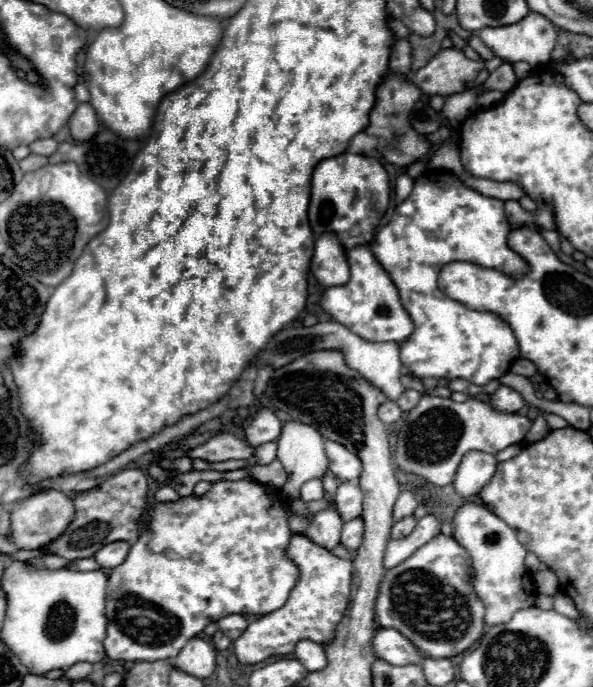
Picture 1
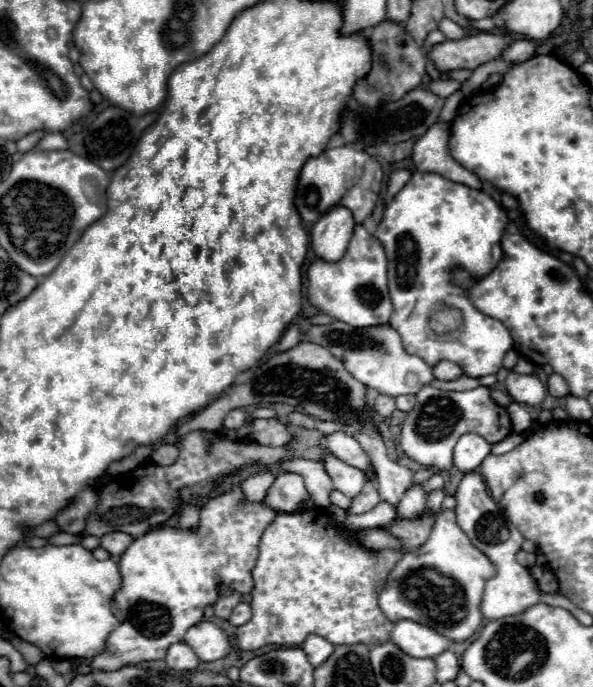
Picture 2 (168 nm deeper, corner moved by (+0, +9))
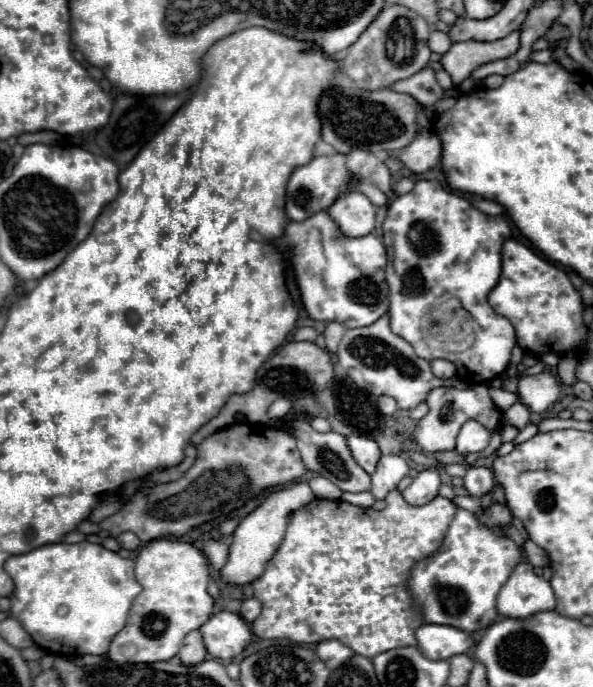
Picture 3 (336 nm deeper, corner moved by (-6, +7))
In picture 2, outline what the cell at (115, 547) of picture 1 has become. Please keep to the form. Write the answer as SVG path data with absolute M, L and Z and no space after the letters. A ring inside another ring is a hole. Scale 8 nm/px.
M114 531L114 533L108 533L108 535L104 535L102 537L102 547L110 553L110 555L114 555L114 557L118 557L118 555L122 555L126 549L128 549L128 545L132 543L132 537L128 535L128 533L122 533L122 531Z

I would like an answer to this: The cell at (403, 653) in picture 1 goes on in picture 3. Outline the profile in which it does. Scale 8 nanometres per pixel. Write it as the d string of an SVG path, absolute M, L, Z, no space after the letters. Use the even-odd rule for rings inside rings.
M420 625L416 629L416 647L430 659L448 659L452 655L466 653L474 641L470 633L448 625Z

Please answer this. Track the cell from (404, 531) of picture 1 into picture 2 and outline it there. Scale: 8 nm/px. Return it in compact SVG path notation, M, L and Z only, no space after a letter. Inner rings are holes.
M422 483L412 485L398 503L398 515L406 519L422 515L422 511L426 509L426 499L428 499L428 493L422 489Z

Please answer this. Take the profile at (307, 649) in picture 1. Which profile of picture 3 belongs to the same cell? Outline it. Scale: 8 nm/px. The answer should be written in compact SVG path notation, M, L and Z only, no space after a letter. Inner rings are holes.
M322 641L316 645L316 653L318 653L318 659L328 667L328 669L336 669L340 667L342 663L346 663L350 657L352 657L352 649L348 649L346 645L342 645L340 641Z

